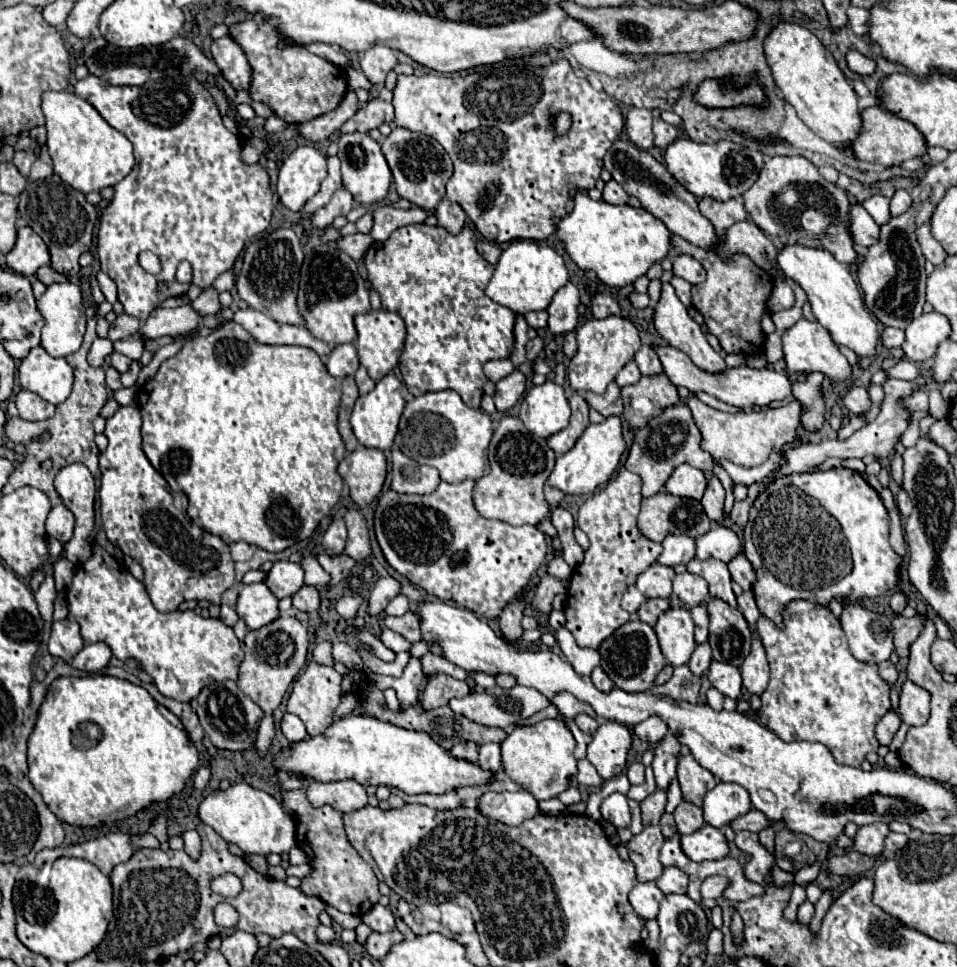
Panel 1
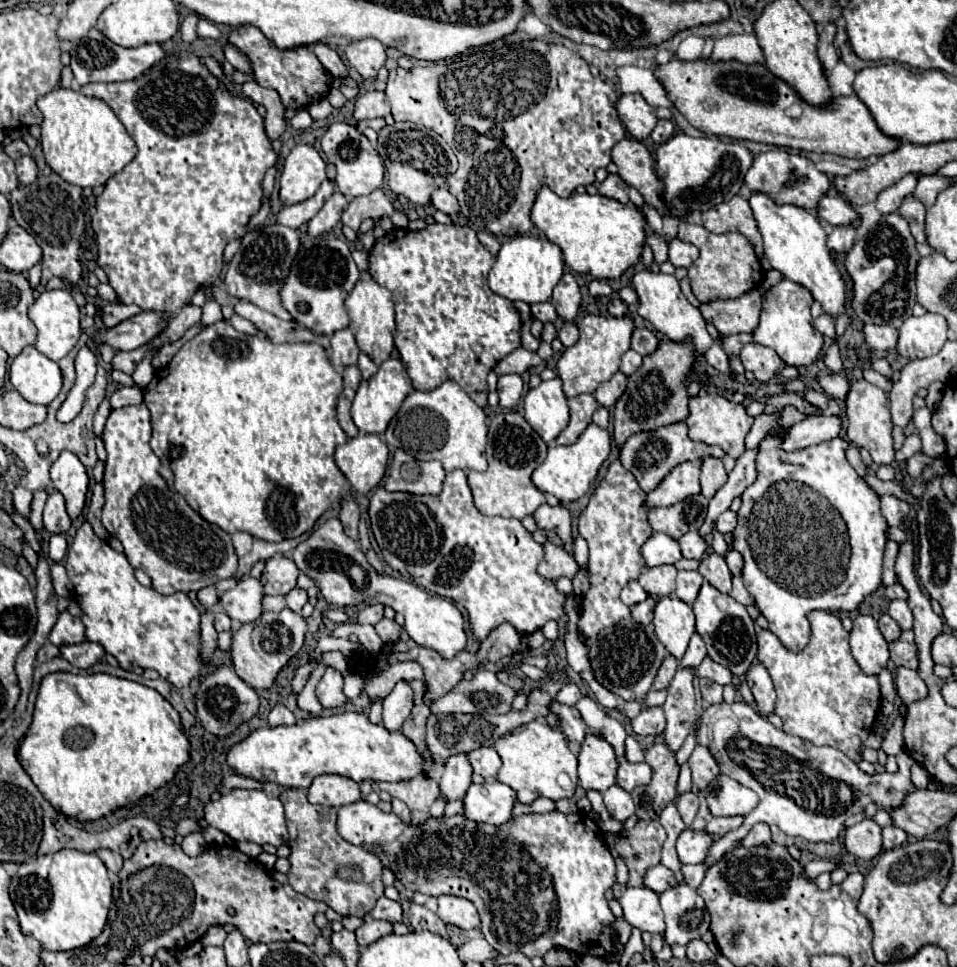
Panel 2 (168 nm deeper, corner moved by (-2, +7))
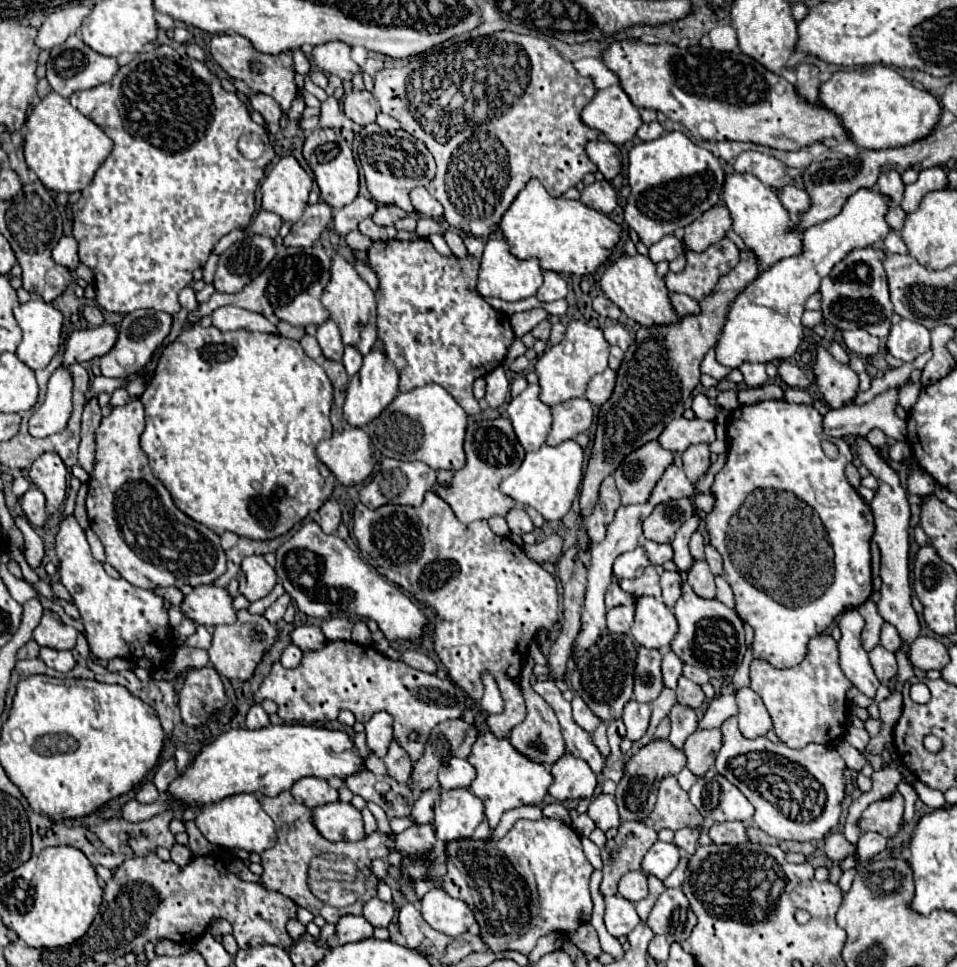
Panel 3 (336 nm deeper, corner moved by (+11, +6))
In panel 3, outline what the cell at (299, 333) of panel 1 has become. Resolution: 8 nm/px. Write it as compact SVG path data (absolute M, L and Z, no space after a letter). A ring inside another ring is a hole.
M222 306L212 312L214 326L222 332L228 330L256 330L263 333L277 333L277 327L262 314L238 308L238 306Z

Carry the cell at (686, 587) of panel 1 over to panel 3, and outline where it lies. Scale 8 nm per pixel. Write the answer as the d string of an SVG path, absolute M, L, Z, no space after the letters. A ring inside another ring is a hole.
M664 572L660 576L660 586L662 586L662 600L668 608L674 608L676 600L680 598L680 588L682 588L682 578L678 572Z

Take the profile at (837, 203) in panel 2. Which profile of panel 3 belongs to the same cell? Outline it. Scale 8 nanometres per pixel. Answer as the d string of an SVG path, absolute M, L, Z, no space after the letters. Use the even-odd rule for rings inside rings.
M786 186L778 192L778 198L780 202L784 204L784 208L790 212L790 216L796 220L800 214L808 212L810 208L810 198L804 190L796 188L796 186Z

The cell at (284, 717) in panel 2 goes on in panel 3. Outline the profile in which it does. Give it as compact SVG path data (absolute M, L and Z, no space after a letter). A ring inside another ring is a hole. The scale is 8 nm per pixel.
M254 704L246 716L246 726L248 728L264 728L264 726L270 726L270 718L268 714L264 712L264 708L260 704Z

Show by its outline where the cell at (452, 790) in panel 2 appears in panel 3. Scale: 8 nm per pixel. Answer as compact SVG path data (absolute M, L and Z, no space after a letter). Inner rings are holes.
M440 786L420 792L420 798L416 798L416 802L412 806L412 818L416 820L416 824L424 824L434 818L434 804L438 802L440 794L442 794Z

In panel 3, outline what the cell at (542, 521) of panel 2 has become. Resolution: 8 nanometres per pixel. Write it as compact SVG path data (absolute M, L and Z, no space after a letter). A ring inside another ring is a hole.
M518 506L514 510L510 510L510 514L506 514L508 526L512 530L512 534L526 534L526 532L534 532L534 522L530 520L530 516Z

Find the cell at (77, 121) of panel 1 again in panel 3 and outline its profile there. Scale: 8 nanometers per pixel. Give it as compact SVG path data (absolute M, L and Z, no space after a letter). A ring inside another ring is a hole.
M50 92L42 98L30 112L24 130L24 156L28 168L38 176L38 180L52 192L76 192L84 190L100 164L112 152L114 142L104 134L104 130L90 118L80 114L68 98Z

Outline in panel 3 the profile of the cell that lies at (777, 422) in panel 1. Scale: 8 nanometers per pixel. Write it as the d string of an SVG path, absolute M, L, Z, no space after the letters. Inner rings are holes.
M684 416L674 418L664 432L660 434L658 442L672 452L684 452L690 444L710 444L716 440L716 420L700 420L700 418L692 418L686 420Z

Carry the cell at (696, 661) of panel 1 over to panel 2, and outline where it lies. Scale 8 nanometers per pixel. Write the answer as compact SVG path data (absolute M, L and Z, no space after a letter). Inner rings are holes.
M677 669L675 679L667 689L667 701L663 705L667 727L665 727L665 745L671 751L677 751L685 737L691 733L695 723L695 695L693 695L693 669Z

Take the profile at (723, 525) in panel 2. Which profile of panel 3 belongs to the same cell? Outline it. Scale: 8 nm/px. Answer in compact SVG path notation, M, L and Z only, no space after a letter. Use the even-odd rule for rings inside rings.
M694 532L692 540L690 540L690 554L694 560L704 558L704 536L700 532Z

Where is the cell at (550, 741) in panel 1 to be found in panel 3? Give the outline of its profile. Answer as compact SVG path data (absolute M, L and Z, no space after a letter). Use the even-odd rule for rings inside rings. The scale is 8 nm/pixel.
M484 730L476 744L472 746L472 754L468 756L468 762L476 768L476 778L470 784L470 790L478 794L486 802L486 820L490 822L492 828L498 826L500 816L504 810L516 808L520 804L532 804L532 806L542 806L544 796L548 794L550 784L554 782L552 772L546 768L546 764L532 762L524 754L520 754L512 742L510 734L496 736L492 730Z

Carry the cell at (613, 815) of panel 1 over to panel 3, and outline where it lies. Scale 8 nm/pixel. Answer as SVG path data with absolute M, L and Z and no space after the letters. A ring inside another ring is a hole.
M600 794L596 796L590 806L588 806L588 816L596 822L596 826L600 830L608 830L614 826L620 826L620 818L618 818L618 808L614 802L614 796L610 794Z

